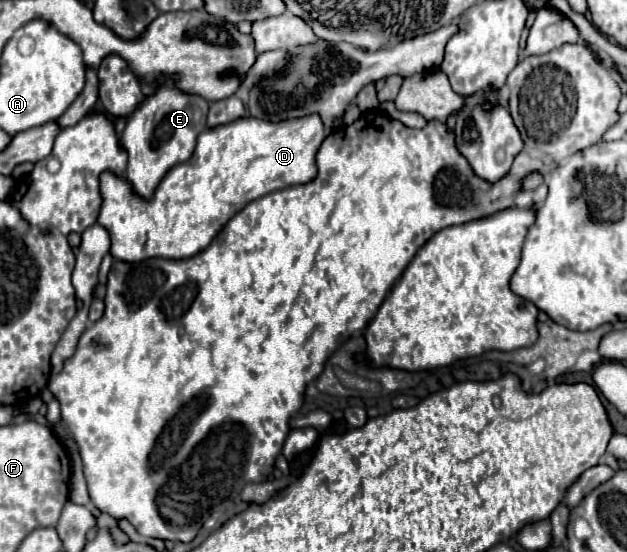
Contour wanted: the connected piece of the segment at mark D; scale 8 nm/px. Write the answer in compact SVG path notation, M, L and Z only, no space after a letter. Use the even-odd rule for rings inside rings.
M317 113L279 123L243 117L205 129L197 137L191 159L167 171L149 201L139 199L125 179L103 173L103 207L97 223L111 235L111 255L129 263L151 257L187 259L197 255L247 203L277 189L311 183L317 177L315 155L327 135L329 131Z

